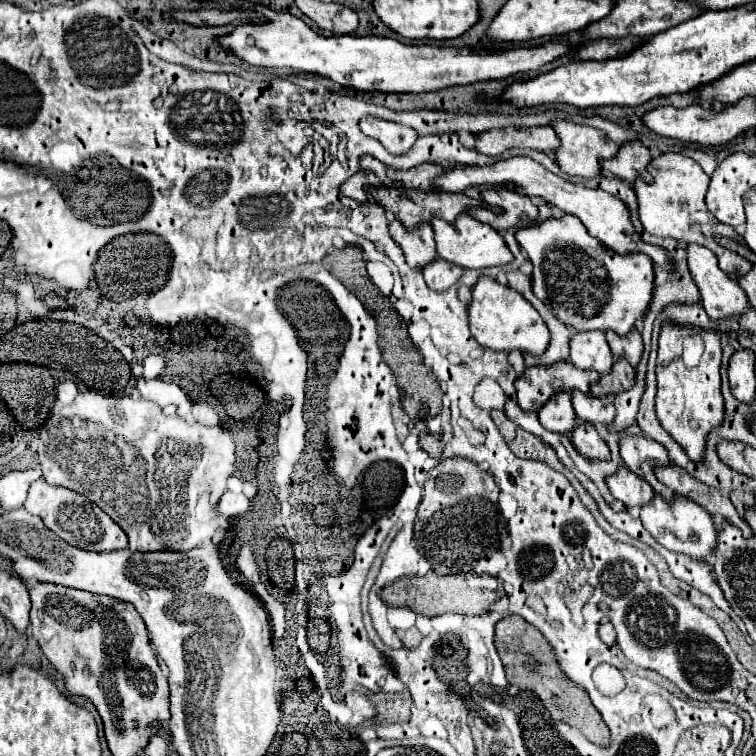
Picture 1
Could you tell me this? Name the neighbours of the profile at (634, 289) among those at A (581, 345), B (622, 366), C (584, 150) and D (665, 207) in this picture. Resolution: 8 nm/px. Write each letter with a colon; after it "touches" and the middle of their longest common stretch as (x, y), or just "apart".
A: touches (591, 329)
B: apart
C: apart
D: apart

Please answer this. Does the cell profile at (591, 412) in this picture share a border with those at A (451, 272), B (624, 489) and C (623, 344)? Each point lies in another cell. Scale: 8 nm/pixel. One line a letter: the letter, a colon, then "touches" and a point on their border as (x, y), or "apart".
A: apart
B: apart
C: apart

